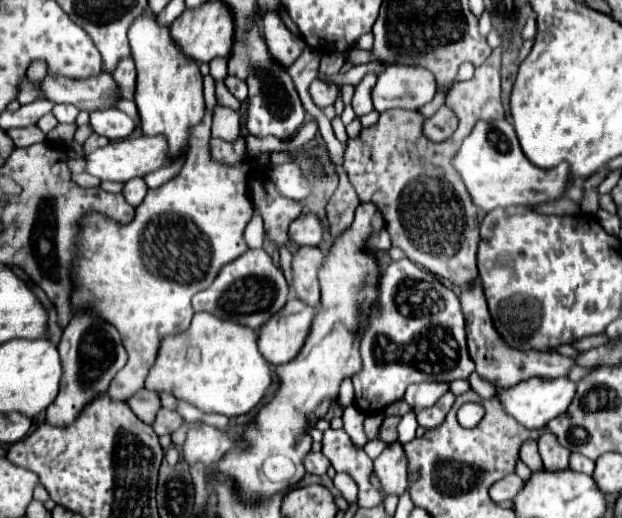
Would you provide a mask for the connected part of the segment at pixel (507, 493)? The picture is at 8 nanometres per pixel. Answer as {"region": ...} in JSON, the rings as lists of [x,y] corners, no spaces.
{"region":[[[508,474],[508,476],[504,476],[502,480],[498,480],[498,482],[492,484],[492,488],[490,488],[490,498],[492,498],[494,502],[512,500],[512,498],[518,494],[518,490],[522,488],[522,484],[524,484],[524,482],[522,482],[516,474]]]}

